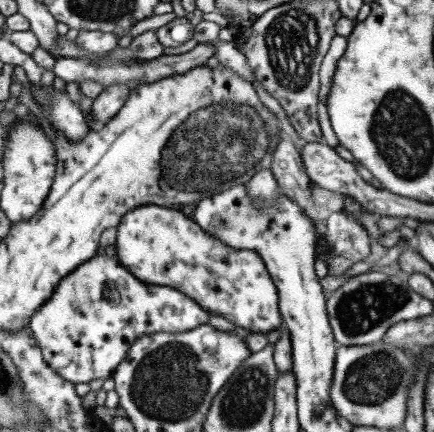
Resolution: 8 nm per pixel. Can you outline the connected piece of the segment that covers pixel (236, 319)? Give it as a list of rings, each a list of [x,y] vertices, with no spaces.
[[[144,205],[134,207],[120,218],[116,227],[115,257],[135,279],[153,286],[171,287],[194,301],[206,314],[220,315],[226,321],[252,333],[269,332],[282,326],[278,292],[260,257],[249,250],[236,250],[208,235],[189,217],[187,210]]]

